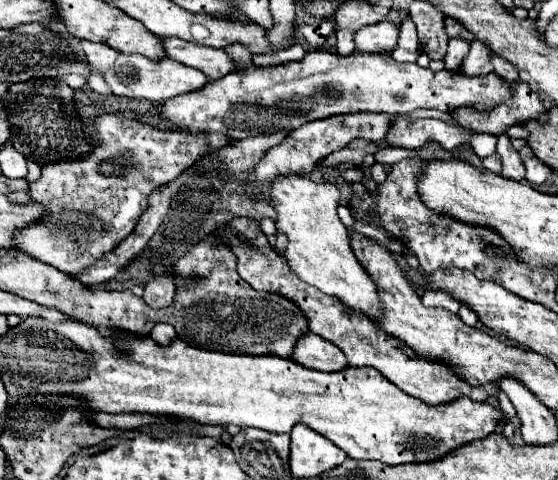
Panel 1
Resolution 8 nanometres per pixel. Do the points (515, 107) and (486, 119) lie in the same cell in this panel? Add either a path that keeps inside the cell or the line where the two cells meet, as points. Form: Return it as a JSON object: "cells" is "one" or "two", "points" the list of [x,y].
{"cells":"one","points":[[507,119],[496,121],[485,121]]}

